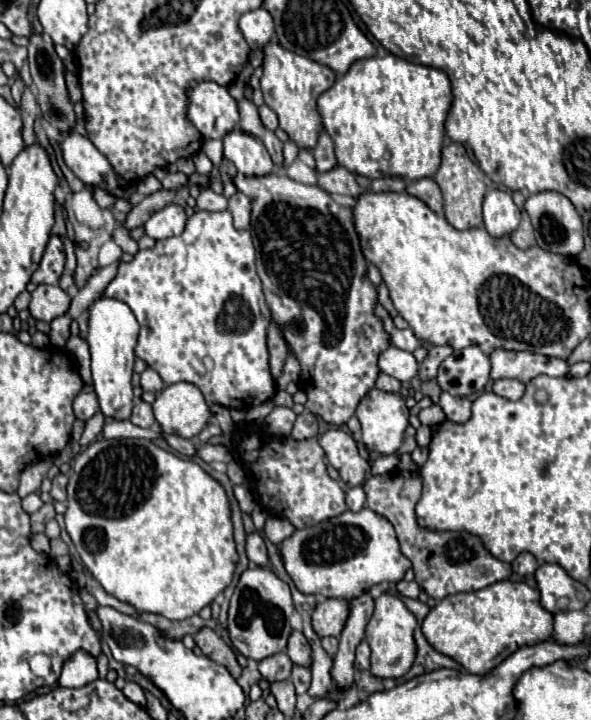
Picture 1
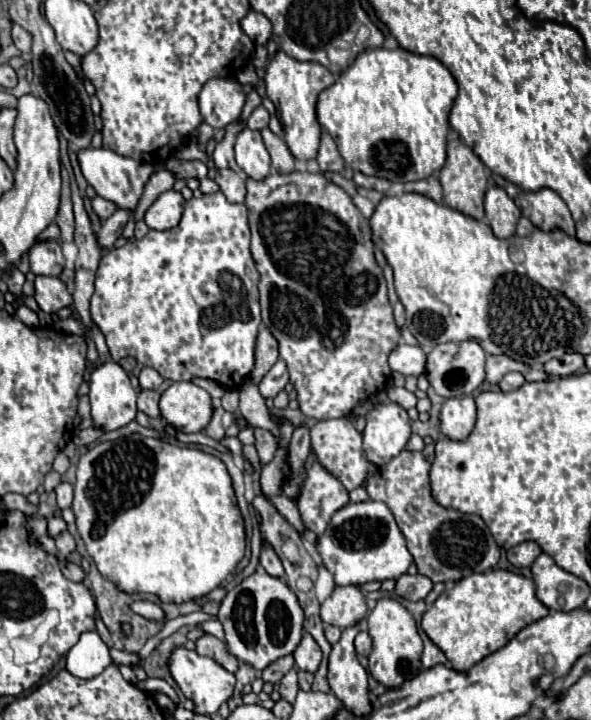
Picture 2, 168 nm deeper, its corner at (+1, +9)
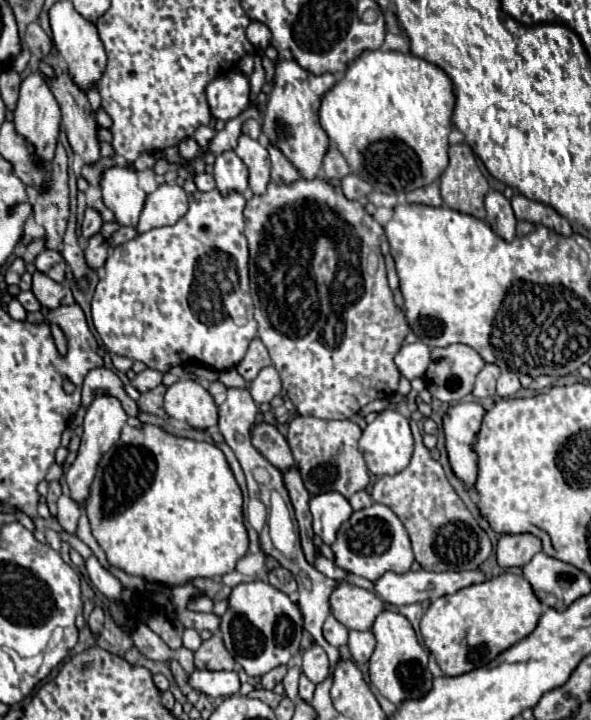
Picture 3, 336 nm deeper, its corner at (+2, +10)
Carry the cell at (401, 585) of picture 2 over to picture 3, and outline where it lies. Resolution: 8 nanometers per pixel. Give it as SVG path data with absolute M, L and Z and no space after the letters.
M408 571L408 573L386 573L376 581L376 591L386 603L410 605L422 601L434 601L442 595L456 593L462 587L484 581L482 571L470 573L432 573L432 571Z

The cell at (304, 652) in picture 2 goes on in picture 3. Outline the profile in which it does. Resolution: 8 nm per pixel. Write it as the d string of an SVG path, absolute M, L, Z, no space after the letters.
M314 641L304 643L304 647L302 647L302 673L312 683L320 683L326 679L328 669L330 669L330 665L328 665L326 651Z

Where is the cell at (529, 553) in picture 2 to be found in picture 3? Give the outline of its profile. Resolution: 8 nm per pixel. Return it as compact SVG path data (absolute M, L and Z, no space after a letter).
M530 533L522 535L502 535L496 547L496 557L500 567L522 567L542 551L542 543L538 537Z

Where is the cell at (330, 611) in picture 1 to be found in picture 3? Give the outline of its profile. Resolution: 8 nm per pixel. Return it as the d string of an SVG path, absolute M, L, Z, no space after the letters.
M340 583L330 595L330 609L344 627L366 631L372 627L378 613L382 613L384 603L362 587Z

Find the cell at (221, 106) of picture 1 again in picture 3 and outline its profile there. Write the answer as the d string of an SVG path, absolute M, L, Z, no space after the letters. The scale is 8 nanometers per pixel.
M226 73L206 87L206 99L214 119L230 121L238 117L250 103L250 83L246 75Z

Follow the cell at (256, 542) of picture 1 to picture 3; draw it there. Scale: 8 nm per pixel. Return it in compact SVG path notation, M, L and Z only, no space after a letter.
M284 567L270 569L268 571L268 581L270 581L270 585L274 585L276 589L280 589L280 591L284 591L288 595L296 591L296 581L294 581L292 573L288 569L284 569Z

